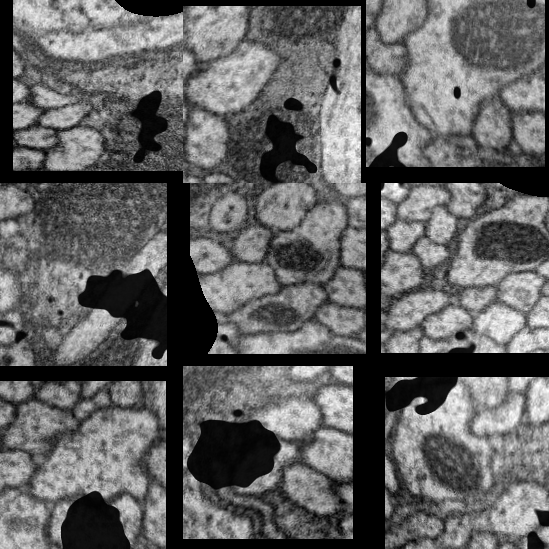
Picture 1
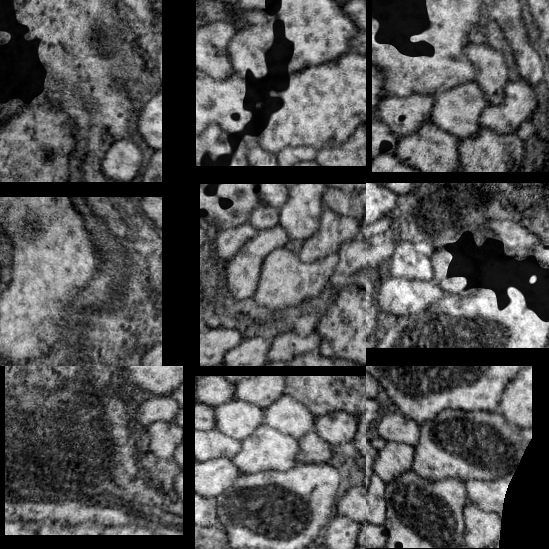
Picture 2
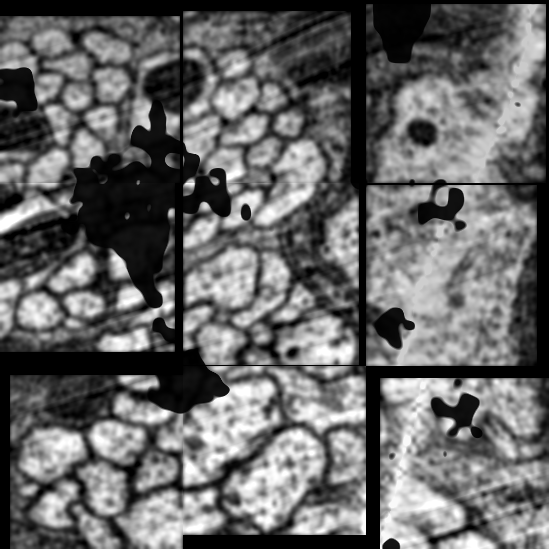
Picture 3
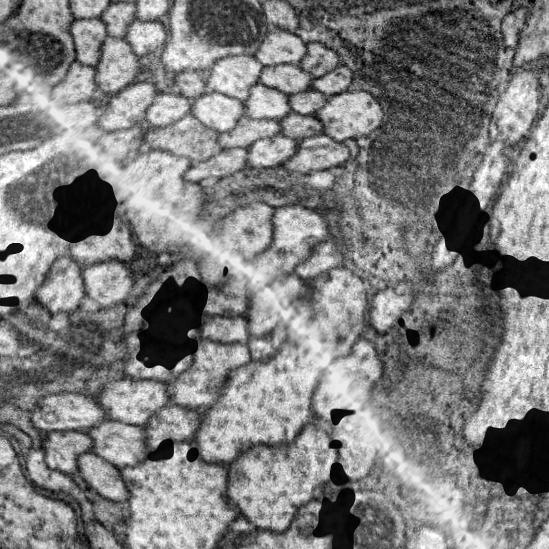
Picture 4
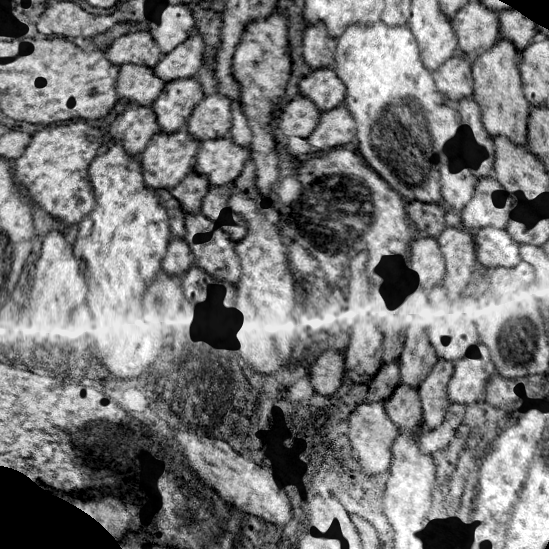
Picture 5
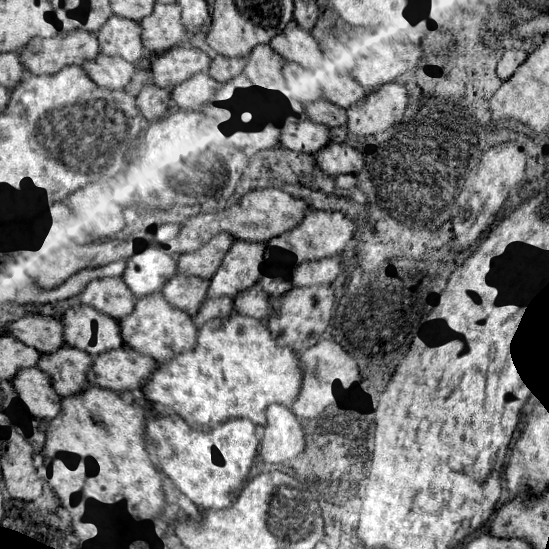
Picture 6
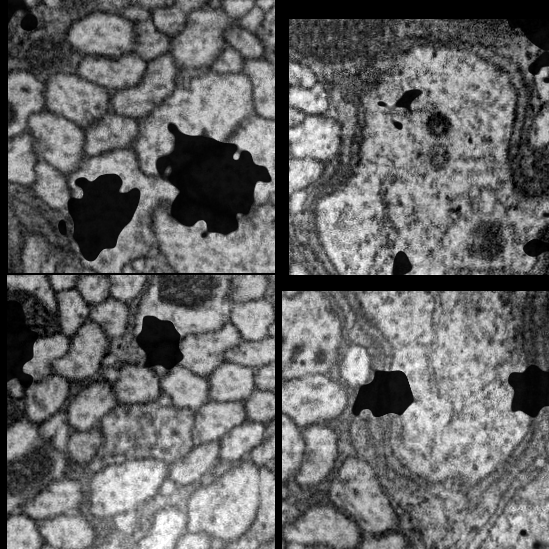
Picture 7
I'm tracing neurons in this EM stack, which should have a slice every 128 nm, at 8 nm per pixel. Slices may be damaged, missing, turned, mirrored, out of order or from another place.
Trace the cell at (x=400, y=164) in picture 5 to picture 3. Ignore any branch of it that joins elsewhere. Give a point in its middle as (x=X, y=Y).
(x=10, y=253)

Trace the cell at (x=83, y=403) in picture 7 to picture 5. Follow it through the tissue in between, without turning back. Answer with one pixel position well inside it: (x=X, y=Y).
(x=456, y=245)

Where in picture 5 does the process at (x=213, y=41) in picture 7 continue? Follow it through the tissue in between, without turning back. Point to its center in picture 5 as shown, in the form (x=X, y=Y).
(x=212, y=248)

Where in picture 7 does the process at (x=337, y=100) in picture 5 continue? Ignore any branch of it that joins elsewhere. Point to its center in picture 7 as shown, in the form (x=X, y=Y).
(x=18, y=537)

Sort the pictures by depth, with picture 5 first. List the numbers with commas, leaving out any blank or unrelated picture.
5, 6, 1, 4, 2, 3, 7

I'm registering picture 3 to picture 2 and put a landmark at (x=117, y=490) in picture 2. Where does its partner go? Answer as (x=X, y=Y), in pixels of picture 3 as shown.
(x=305, y=30)

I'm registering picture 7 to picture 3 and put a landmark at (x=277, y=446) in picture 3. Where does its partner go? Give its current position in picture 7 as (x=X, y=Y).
(x=259, y=146)

